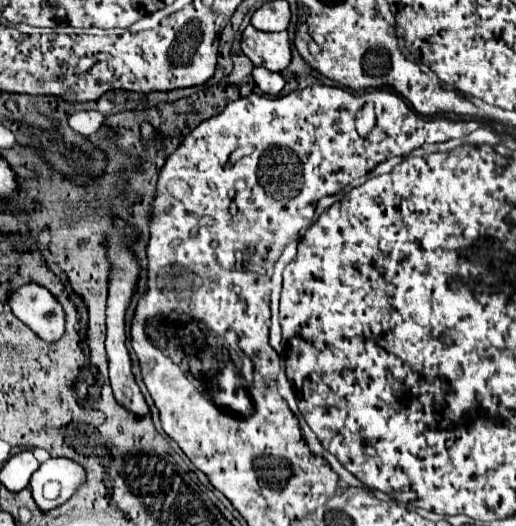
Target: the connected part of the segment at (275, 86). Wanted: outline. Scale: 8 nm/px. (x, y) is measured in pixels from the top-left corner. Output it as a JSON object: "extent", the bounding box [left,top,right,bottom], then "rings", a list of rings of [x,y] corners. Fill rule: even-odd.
{"extent":[252,67,284,97],"rings":[[[254,67],[252,75],[254,75],[256,85],[258,85],[266,95],[272,95],[272,97],[280,95],[280,91],[282,91],[282,87],[284,87],[284,77],[282,77],[280,73],[272,73],[272,71],[268,71],[268,69]]]}

